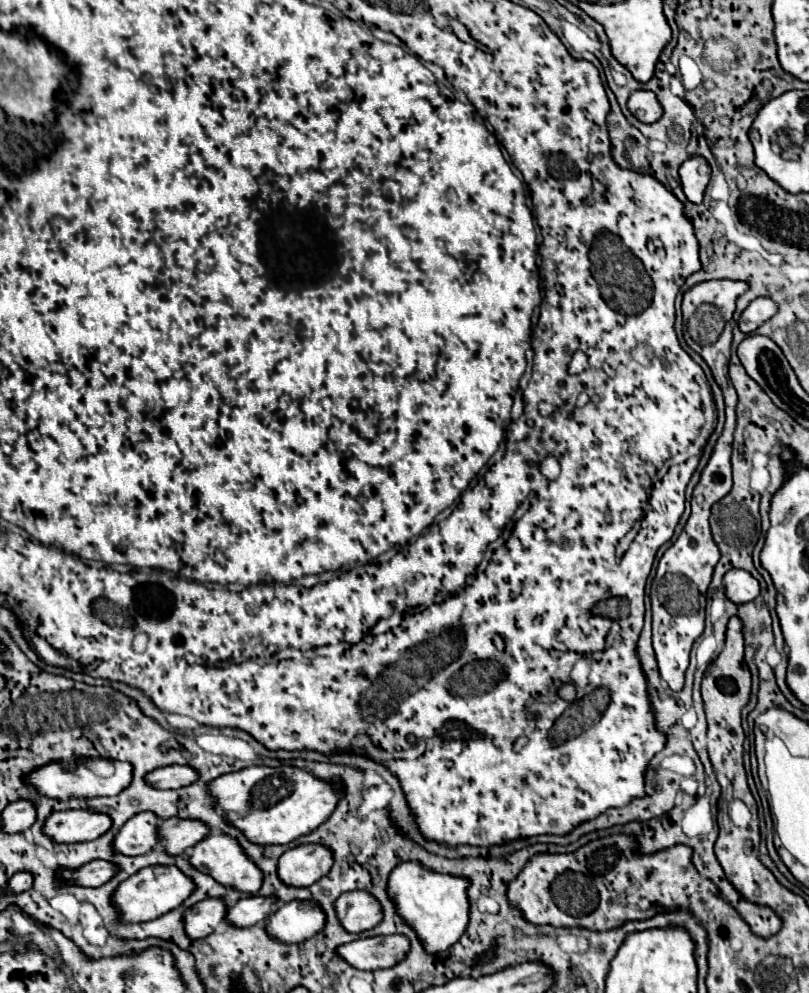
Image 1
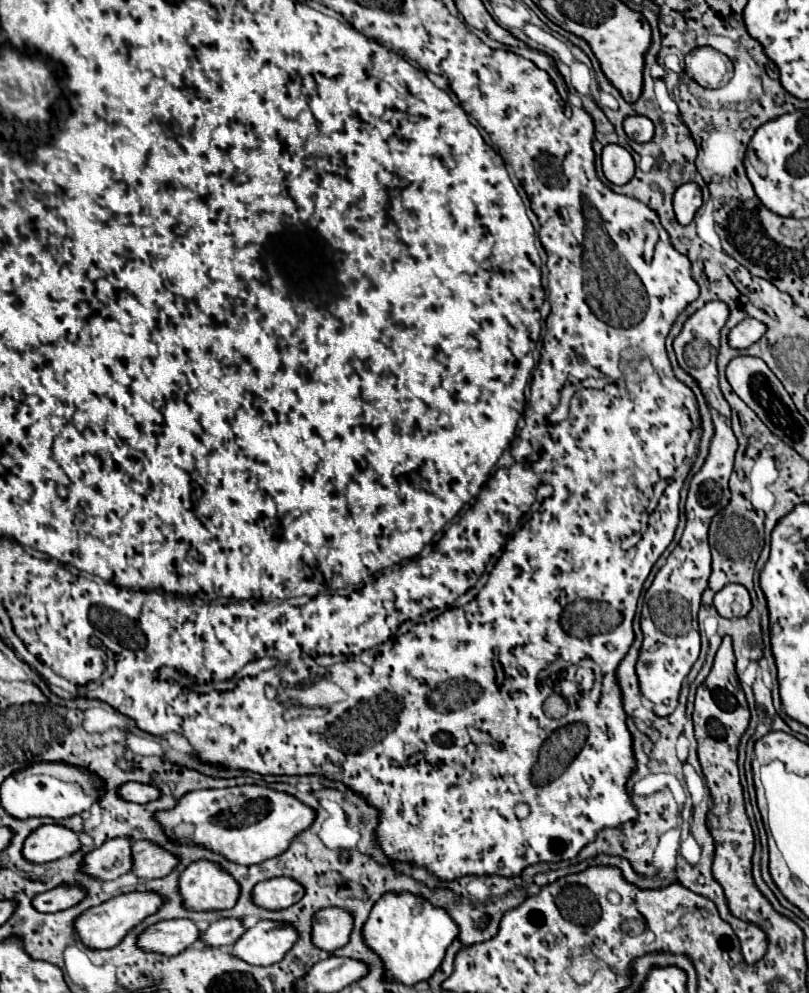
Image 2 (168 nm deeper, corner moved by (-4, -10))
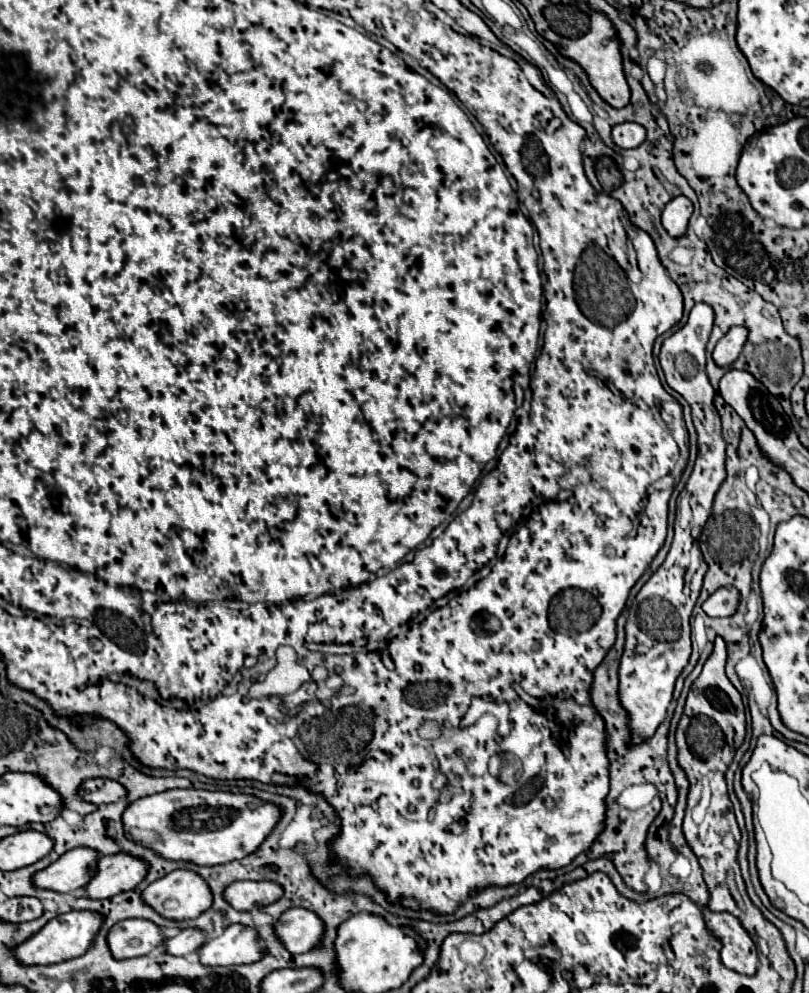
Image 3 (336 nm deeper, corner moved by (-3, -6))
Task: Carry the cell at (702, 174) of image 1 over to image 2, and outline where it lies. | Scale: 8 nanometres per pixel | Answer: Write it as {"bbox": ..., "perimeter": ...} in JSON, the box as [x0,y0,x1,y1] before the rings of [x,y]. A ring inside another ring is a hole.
{"bbox":[674,182,702,224],"perimeter":[[[686,182],[678,186],[674,194],[674,212],[680,224],[690,224],[700,206],[702,206],[702,190],[696,182]]]}

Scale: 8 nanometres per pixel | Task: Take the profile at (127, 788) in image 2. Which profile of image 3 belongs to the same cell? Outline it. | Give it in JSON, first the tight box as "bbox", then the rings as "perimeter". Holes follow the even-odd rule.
{"bbox":[79,778,127,804],"perimeter":[[[107,778],[85,780],[85,782],[79,786],[79,796],[81,796],[85,802],[91,802],[91,804],[117,802],[117,800],[123,798],[125,794],[127,794],[127,790],[123,790],[123,786],[119,786],[119,782],[107,780]]]}

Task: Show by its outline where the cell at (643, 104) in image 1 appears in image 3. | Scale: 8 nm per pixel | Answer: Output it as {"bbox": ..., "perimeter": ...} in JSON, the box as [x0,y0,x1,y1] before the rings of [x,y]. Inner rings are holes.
{"bbox":[611,122,645,150],"perimeter":[[[623,122],[623,124],[613,126],[611,138],[613,138],[615,146],[619,146],[619,148],[625,148],[625,150],[637,148],[645,142],[645,130],[643,130],[643,126],[635,124],[635,122]]]}

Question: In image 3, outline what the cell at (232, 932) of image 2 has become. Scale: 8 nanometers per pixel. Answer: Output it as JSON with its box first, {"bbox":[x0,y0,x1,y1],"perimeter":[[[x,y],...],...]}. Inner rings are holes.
{"bbox":[163,928,205,956],"perimeter":[[[187,928],[187,930],[181,930],[177,936],[167,938],[163,946],[165,946],[165,952],[171,956],[185,956],[195,952],[203,942],[205,942],[205,934],[201,930]]]}

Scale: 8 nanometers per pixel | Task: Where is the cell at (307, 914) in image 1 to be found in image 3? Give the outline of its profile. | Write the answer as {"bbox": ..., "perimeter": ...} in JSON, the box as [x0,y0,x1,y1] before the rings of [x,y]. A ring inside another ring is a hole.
{"bbox":[197,924,263,966],"perimeter":[[[231,924],[223,930],[223,934],[205,942],[197,952],[203,966],[233,966],[257,962],[263,956],[263,946],[259,946],[255,930]]]}

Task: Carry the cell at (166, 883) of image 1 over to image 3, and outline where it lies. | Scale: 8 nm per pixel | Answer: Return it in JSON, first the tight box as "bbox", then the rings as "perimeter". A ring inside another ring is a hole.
{"bbox":[13,912,103,966],"perimeter":[[[95,912],[59,914],[53,920],[49,920],[37,934],[17,944],[13,948],[13,958],[23,966],[49,966],[49,964],[59,964],[59,962],[77,958],[87,950],[87,946],[91,946],[91,938],[95,938],[95,934],[99,932],[101,922],[103,918],[99,918],[99,914]]]}

